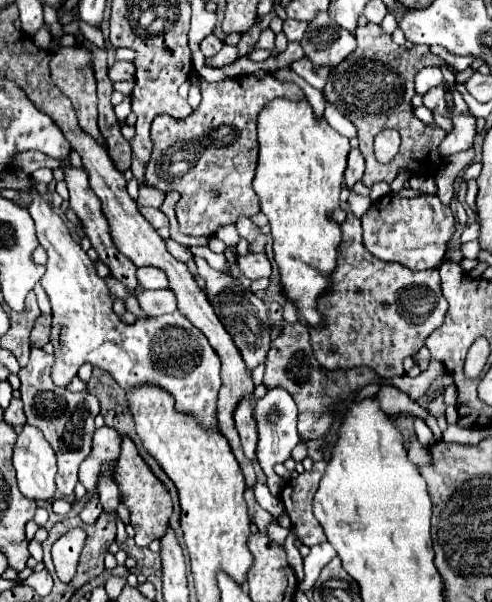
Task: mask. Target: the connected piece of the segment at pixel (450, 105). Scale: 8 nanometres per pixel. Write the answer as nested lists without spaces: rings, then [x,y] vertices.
[[[445,79],[441,85],[431,87],[425,95],[423,95],[423,105],[427,109],[431,109],[433,113],[441,113],[443,117],[451,117],[457,113],[465,113],[467,111],[467,103],[463,101],[461,93],[455,89],[455,81],[453,79]]]

